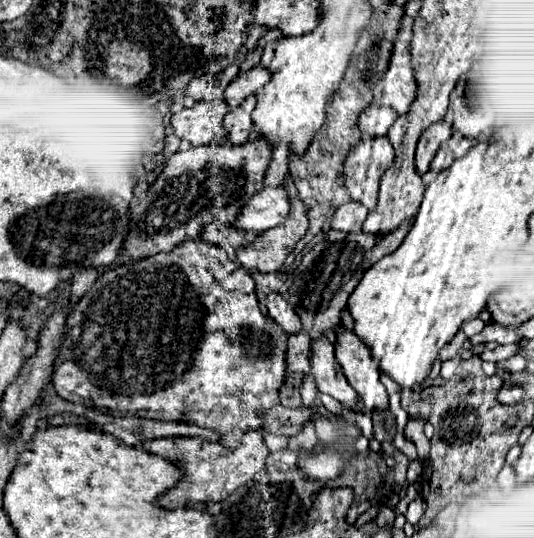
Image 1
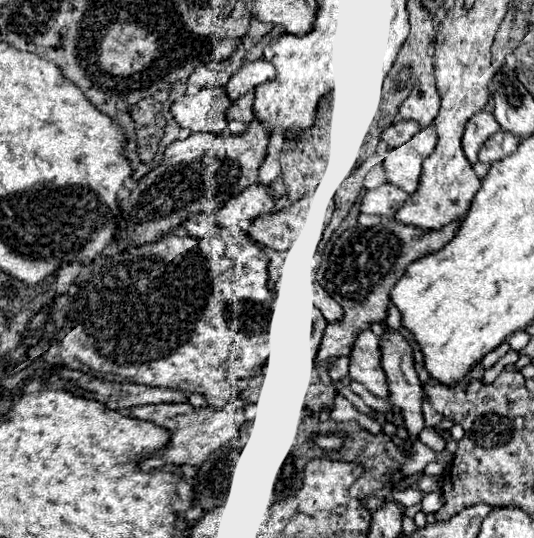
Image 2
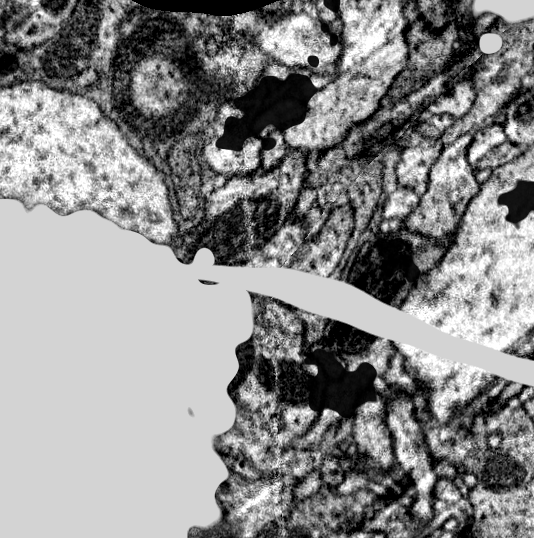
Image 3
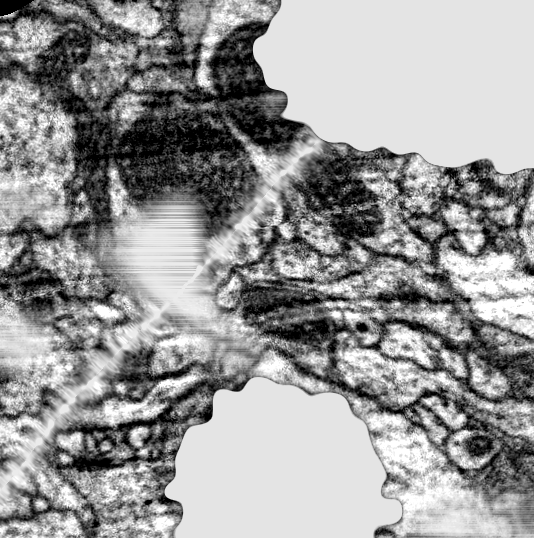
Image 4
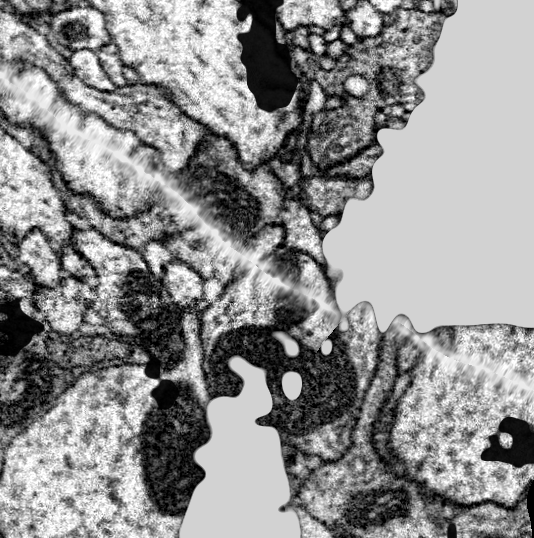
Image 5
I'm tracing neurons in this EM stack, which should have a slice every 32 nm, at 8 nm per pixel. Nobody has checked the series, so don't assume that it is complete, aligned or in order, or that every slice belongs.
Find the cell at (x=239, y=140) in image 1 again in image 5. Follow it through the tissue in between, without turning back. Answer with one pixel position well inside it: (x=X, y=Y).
(x=72, y=261)

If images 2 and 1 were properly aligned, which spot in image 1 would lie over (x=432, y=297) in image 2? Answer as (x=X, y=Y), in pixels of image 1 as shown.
(x=384, y=298)

